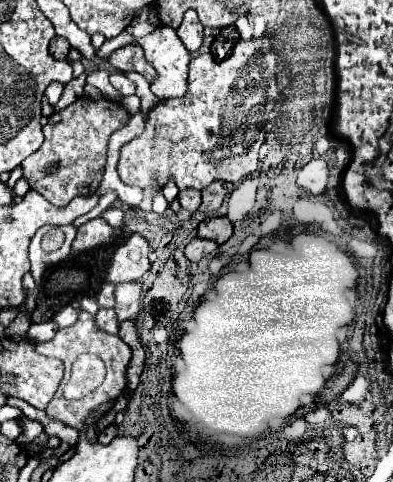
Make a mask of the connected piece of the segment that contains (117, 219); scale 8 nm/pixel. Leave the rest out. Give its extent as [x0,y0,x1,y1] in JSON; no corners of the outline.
[101,208,125,229]

